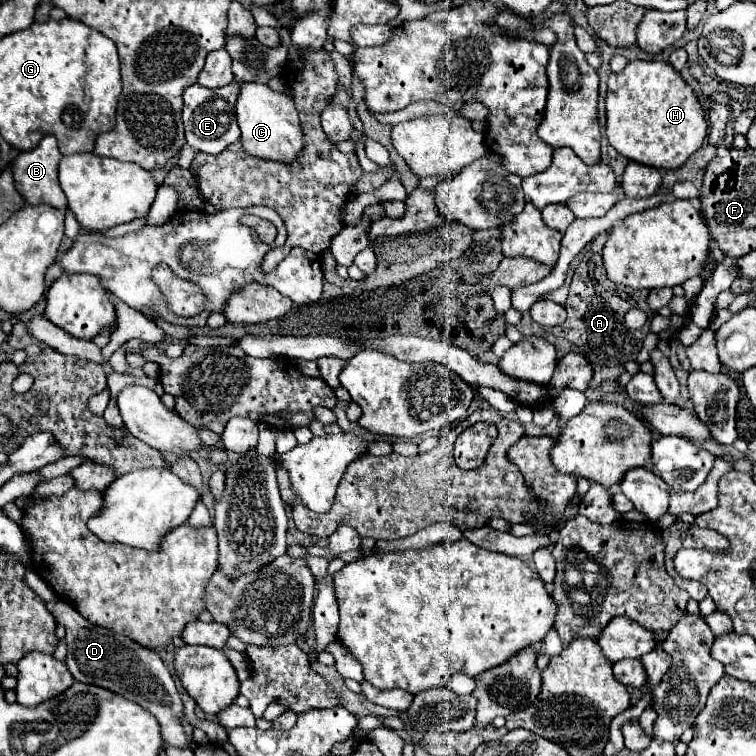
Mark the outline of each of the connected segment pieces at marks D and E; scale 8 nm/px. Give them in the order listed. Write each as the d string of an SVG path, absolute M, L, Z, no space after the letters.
M63 599L55 601L55 607L51 611L55 621L67 629L67 669L75 677L75 681L81 683L93 683L105 689L111 689L113 693L119 693L127 697L129 701L137 701L141 707L151 711L159 725L165 745L175 747L191 747L191 739L183 731L183 701L177 693L175 681L169 673L169 669L163 665L161 657L153 649L145 649L139 643L131 641L125 635L119 635L111 629L103 629L97 625L91 625L85 617L81 617L69 603Z
M231 81L229 85L219 87L215 91L205 89L199 83L185 89L185 93L183 93L183 99L185 99L183 125L185 125L187 145L191 145L193 149L203 151L203 153L217 155L227 145L239 141L241 131L239 131L237 115L235 115L235 103L237 103L237 97L239 97L239 89L241 89L241 81Z

